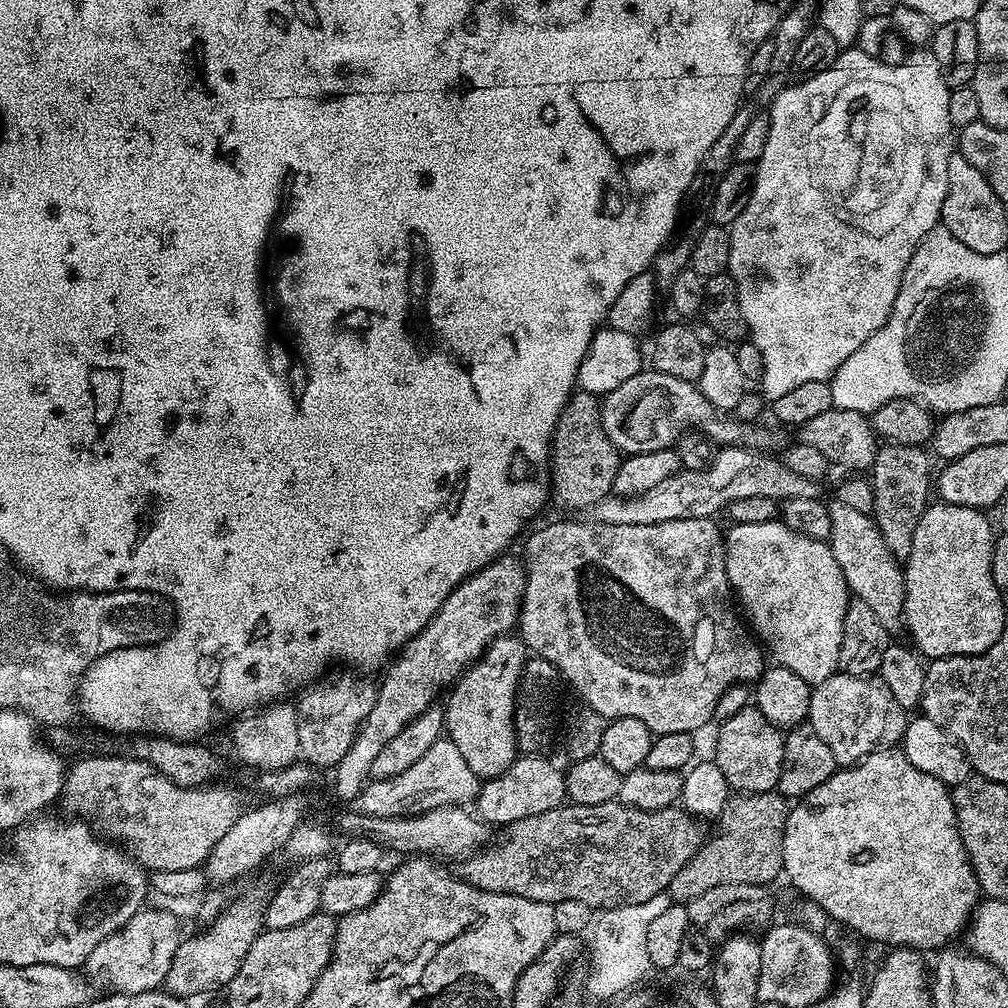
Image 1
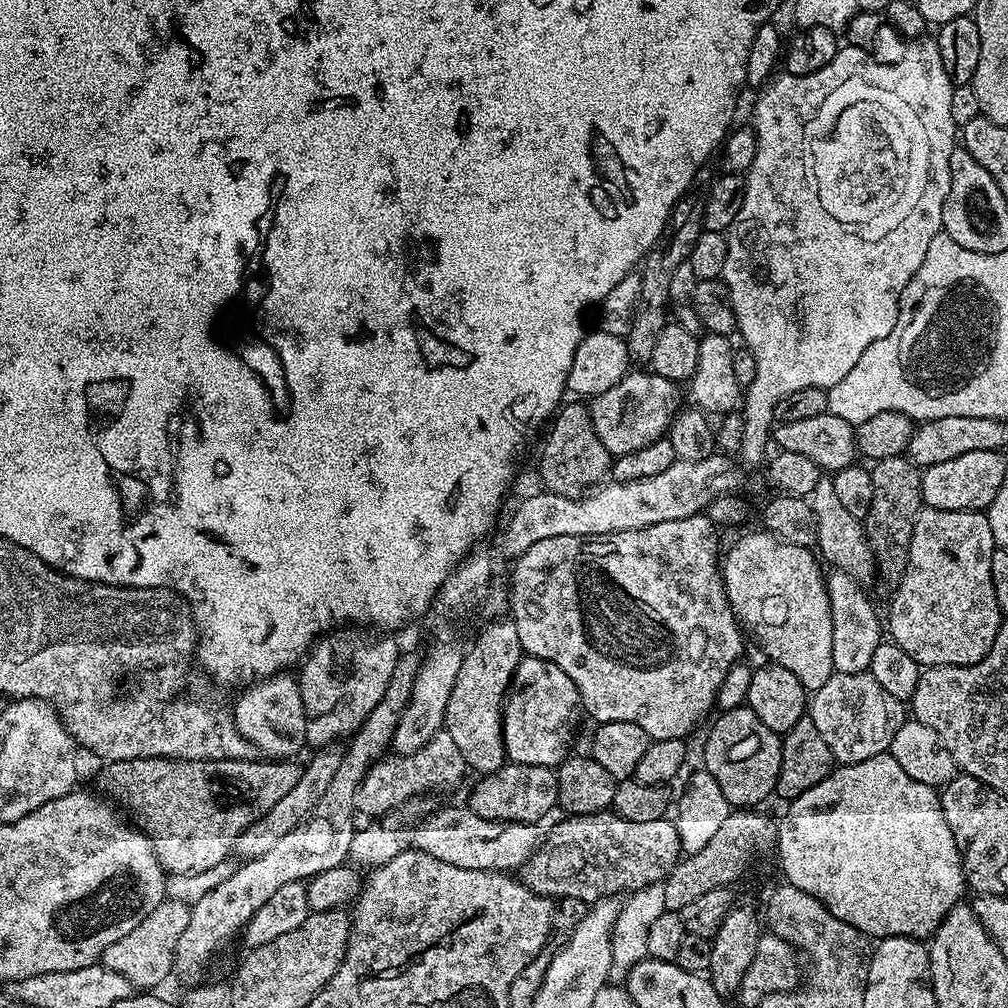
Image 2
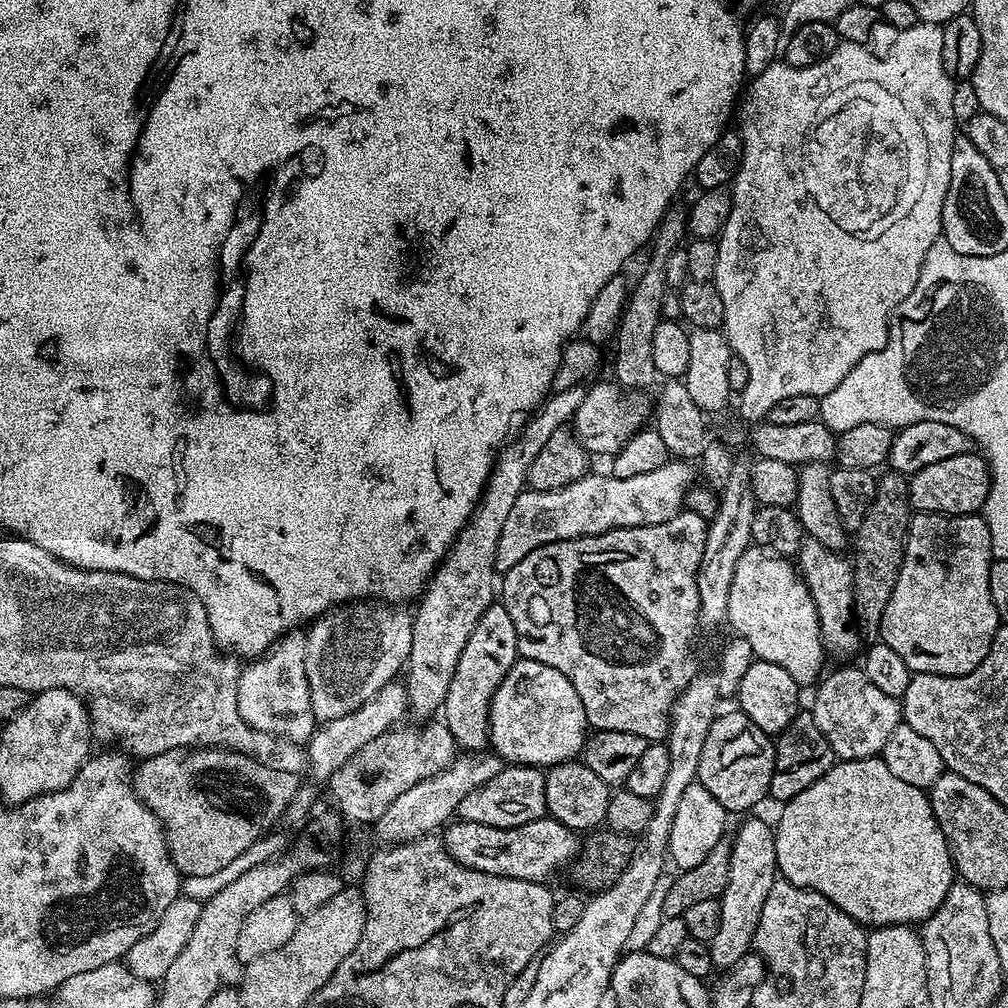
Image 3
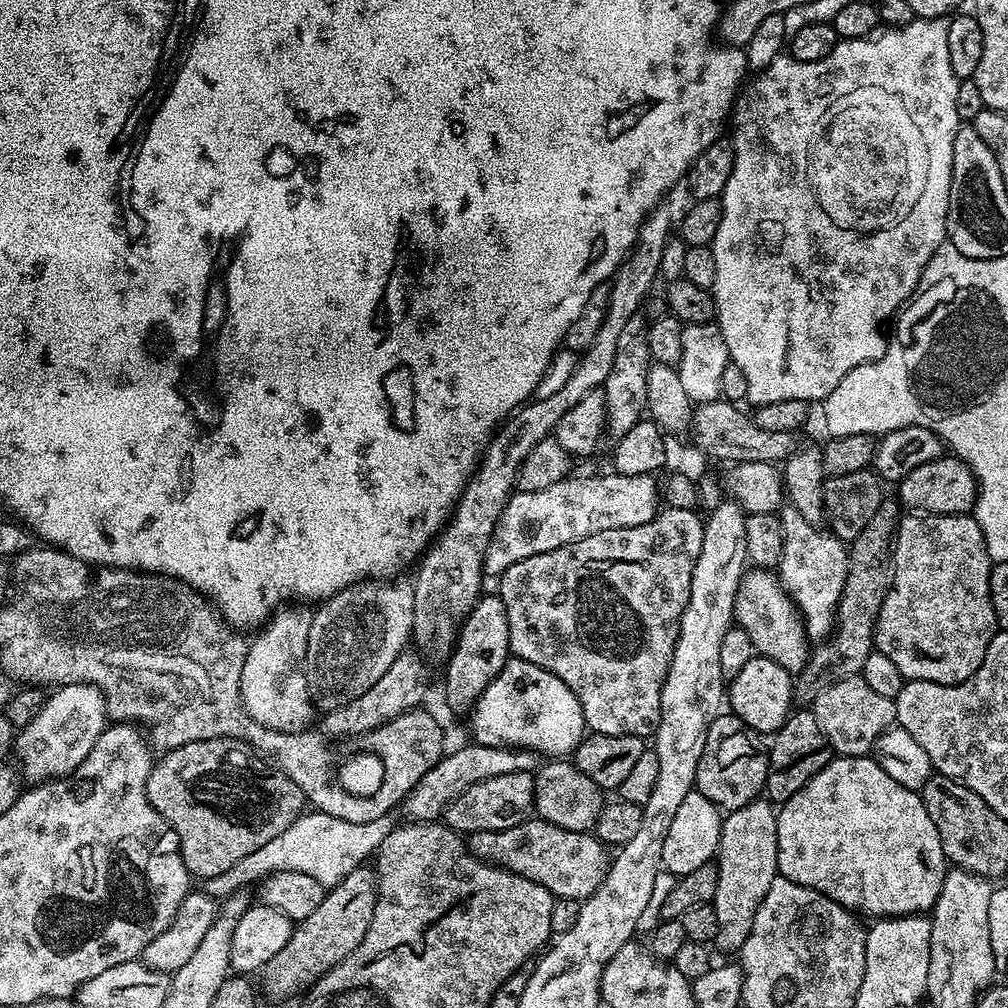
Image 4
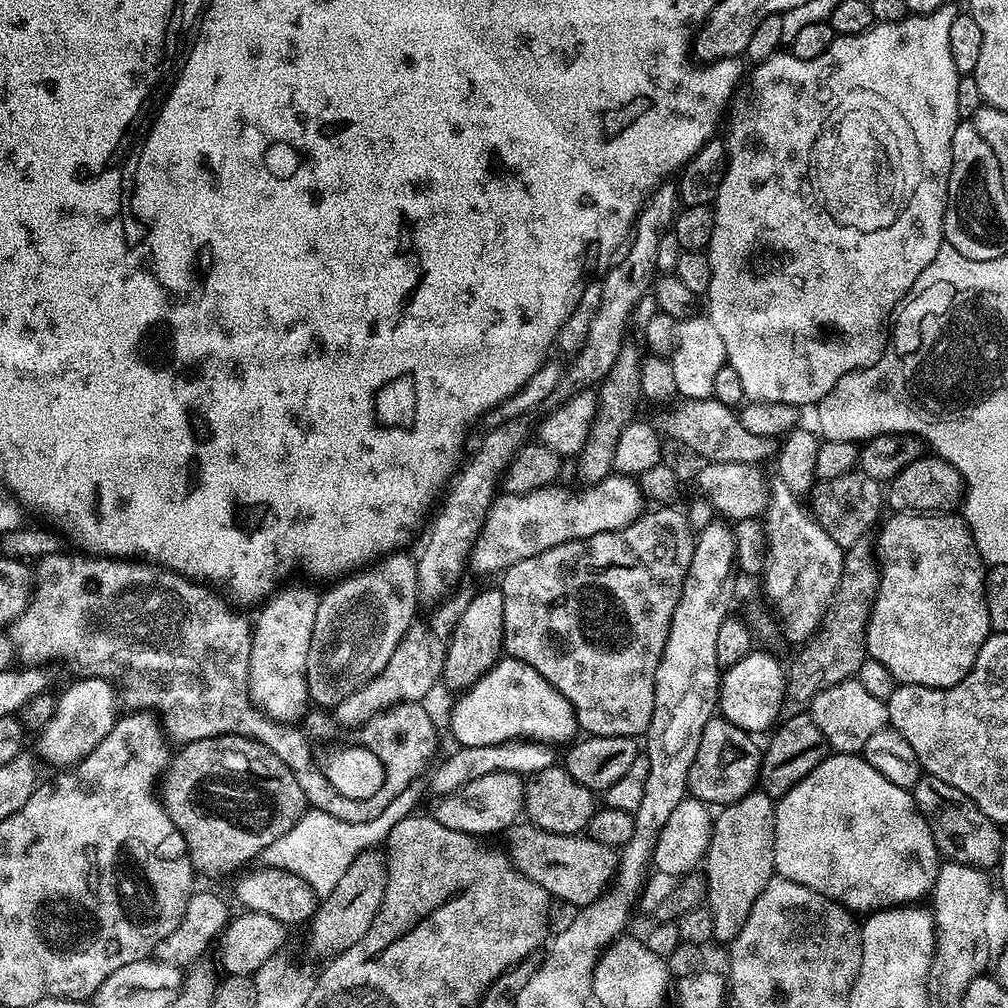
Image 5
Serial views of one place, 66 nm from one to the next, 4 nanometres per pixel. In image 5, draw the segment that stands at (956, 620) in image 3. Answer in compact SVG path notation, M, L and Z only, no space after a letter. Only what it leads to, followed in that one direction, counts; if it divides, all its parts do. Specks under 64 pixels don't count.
M898 512L889 515L889 517L888 521L885 519L879 525L878 531L875 533L875 536L877 535L876 540L874 539L874 555L880 569L880 585L876 591L876 601L872 607L872 613L868 619L867 655L886 666L896 684L913 684L914 686L926 686L927 688L949 688L958 682L962 682L962 678L966 678L966 674L970 674L970 670L978 658L978 650L982 650L982 646L987 642L992 632L992 623L986 606L986 594L984 593L986 565L980 559L980 552L976 548L971 530L968 529L967 524L959 515Z

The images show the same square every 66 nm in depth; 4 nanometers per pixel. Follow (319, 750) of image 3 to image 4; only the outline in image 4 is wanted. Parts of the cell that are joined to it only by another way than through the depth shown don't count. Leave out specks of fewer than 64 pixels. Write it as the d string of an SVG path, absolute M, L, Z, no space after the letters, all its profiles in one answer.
M405 650L398 658L394 658L394 662L390 662L390 670L386 670L386 674L382 674L382 678L378 678L378 682L374 682L374 686L370 686L366 694L346 702L346 706L325 711L323 735L359 738L364 733L390 722L395 716L413 711L419 705L416 703L424 696L424 683L428 680L428 672L424 669L425 657L419 651L412 651Z

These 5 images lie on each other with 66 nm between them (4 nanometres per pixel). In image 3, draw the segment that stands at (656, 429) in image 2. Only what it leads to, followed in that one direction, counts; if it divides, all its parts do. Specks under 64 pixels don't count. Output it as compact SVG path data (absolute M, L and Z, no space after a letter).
M615 382L591 385L588 388L586 398L582 402L582 406L578 406L574 417L574 431L576 437L580 440L580 444L583 445L585 452L589 454L597 452L600 456L611 458L616 455L618 450L622 450L624 443L649 423L650 404L648 408L648 400L644 396L647 395L641 394L636 390L622 390L620 385Z

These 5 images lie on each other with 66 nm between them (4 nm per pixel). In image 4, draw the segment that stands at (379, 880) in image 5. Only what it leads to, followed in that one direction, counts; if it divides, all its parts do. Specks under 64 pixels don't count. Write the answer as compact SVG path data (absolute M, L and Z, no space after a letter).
M361 866L350 870L340 884L325 891L322 902L318 902L318 910L293 927L290 942L286 942L266 965L270 995L292 996L295 992L311 989L320 977L342 963L360 945L362 938L366 938L366 930L370 930L370 918L374 918L376 886L375 871Z

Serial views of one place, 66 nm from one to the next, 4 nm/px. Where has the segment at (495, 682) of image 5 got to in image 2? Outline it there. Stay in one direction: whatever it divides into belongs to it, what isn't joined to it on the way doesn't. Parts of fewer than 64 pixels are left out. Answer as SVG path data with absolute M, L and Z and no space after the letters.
M525 655L518 662L508 695L504 697L505 757L514 764L555 769L570 755L568 747L579 716L582 716L582 705L574 682L554 662Z

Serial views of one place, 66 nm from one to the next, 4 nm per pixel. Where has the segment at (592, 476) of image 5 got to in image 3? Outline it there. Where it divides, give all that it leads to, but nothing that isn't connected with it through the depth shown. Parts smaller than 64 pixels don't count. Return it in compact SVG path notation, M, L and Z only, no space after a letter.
M670 210L664 215L660 227L654 236L652 257L640 278L631 285L628 303L620 315L620 326L616 330L614 345L616 344L616 376L615 383L624 390L648 390L652 383L658 380L658 373L654 366L654 329L662 319L660 312L664 308L664 292L669 291L666 282L666 264L670 254L674 254L685 243L684 236L688 232L687 211Z

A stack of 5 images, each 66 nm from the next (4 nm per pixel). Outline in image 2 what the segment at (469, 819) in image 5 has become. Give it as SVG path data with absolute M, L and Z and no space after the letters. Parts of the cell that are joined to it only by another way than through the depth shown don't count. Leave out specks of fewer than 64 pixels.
M505 763L497 772L479 777L472 788L466 804L474 814L487 820L508 820L512 824L540 822L551 808L557 807L558 782L553 769L546 766L526 766L525 764Z

